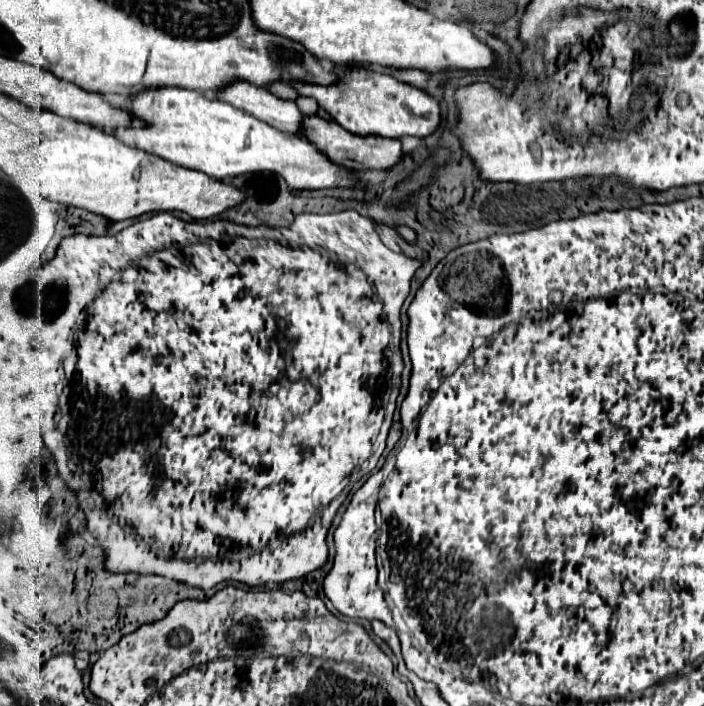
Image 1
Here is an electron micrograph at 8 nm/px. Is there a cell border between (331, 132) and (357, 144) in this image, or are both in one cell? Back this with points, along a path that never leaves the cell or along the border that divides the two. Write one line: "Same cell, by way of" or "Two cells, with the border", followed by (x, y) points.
Same cell, by way of (345, 138)

